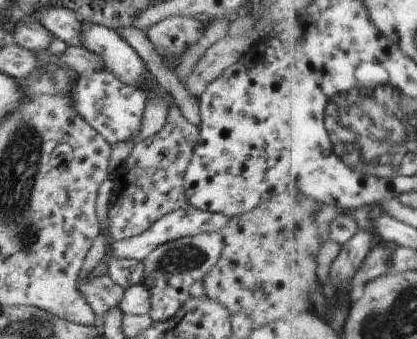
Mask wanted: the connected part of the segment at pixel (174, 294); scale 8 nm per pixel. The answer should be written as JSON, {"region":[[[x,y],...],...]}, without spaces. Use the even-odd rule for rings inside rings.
{"region":[[[198,232],[196,235],[161,243],[140,260],[143,272],[139,283],[148,290],[150,296],[148,315],[152,321],[162,321],[175,314],[179,305],[190,296],[189,285],[193,281],[201,281],[202,276],[217,262],[222,253],[222,246],[223,241],[218,232]]]}

